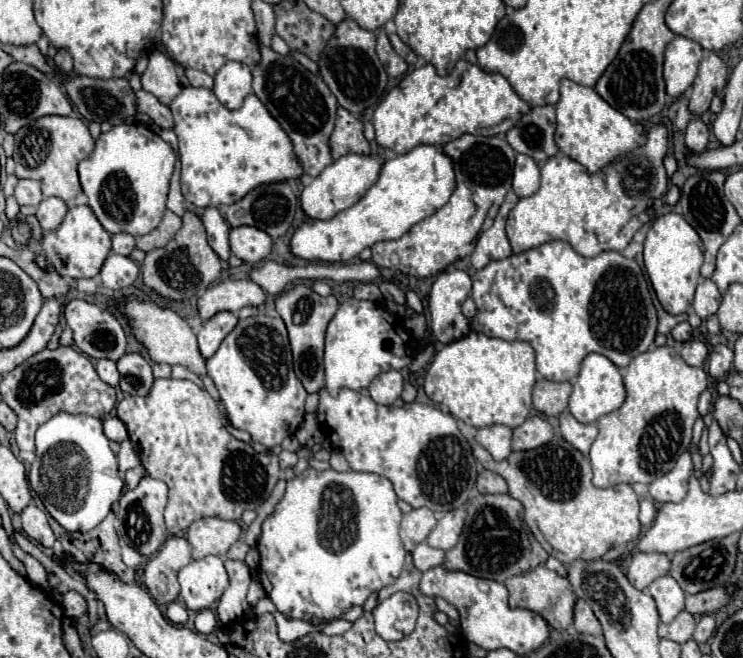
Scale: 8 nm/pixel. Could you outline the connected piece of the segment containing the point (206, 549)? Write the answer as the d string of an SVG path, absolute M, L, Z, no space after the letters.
M216 517L198 519L186 531L194 559L202 559L206 555L224 557L230 545L240 539L240 535L242 527L236 521L224 521Z

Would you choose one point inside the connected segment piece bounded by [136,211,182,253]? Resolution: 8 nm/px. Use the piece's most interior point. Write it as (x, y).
(171, 223)

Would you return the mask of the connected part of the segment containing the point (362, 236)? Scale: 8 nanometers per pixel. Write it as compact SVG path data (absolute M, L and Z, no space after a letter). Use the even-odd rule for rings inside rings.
M418 145L412 151L386 161L382 165L380 179L356 205L326 221L306 219L290 237L290 251L304 261L346 263L378 241L400 239L412 225L438 211L450 199L452 187L452 161L434 145Z

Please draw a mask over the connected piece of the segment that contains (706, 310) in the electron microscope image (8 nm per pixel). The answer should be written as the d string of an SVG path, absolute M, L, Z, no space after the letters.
M704 279L698 287L696 287L696 297L694 297L694 311L698 313L698 317L702 321L706 321L706 317L714 315L720 307L720 301L722 301L722 295L718 291L718 287L710 281L710 279Z

